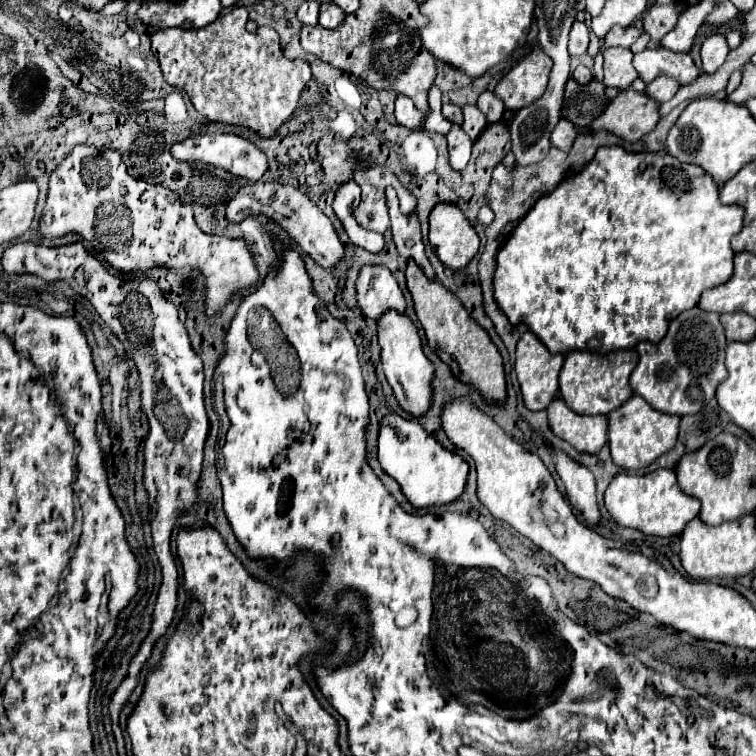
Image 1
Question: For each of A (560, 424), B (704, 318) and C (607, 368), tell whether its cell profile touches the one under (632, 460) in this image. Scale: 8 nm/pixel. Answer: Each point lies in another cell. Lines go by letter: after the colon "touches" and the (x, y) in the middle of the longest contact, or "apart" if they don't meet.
A: touches (607, 429)
B: touches (654, 407)
C: touches (619, 406)

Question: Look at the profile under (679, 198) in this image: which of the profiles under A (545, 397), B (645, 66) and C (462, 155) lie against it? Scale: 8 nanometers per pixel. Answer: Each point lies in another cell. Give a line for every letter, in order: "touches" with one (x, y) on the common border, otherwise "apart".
A: touches (544, 343)
B: apart
C: apart

